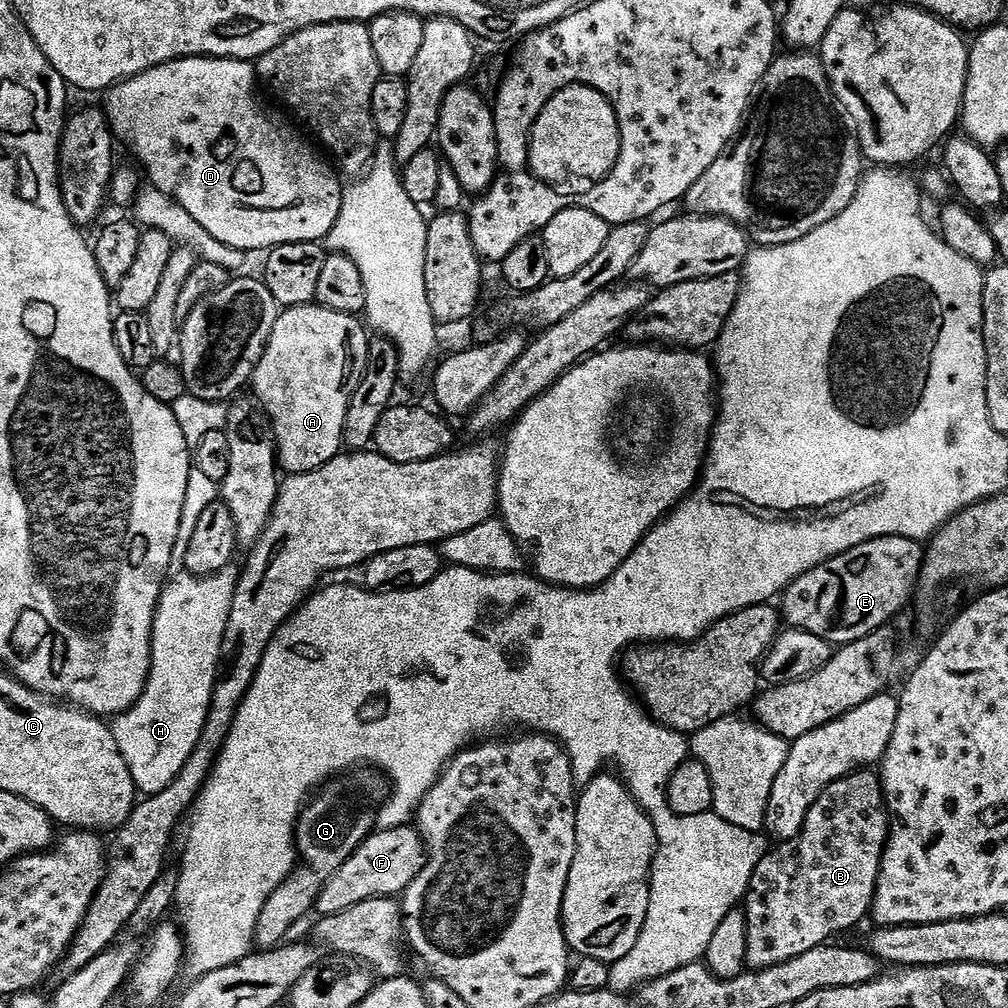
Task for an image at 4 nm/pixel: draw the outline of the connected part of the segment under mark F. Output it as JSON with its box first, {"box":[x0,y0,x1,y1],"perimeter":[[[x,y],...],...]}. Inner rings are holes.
{"box":[315,826,426,916],"perimeter":[[[412,826],[386,828],[369,834],[364,841],[334,870],[334,874],[322,886],[322,894],[318,894],[315,911],[320,916],[342,914],[342,910],[350,910],[350,906],[358,906],[358,902],[366,902],[374,898],[399,897],[418,878],[424,868],[426,845],[417,829]]]}

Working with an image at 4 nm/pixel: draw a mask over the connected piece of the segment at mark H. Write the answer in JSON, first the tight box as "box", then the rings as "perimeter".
{"box":[111,564,239,795],"perimeter":[[[232,564],[214,575],[204,577],[181,571],[165,583],[160,593],[152,627],[151,670],[147,684],[134,706],[115,717],[111,725],[119,753],[126,759],[127,768],[141,795],[161,793],[181,772],[201,737],[202,727],[209,714],[222,638],[225,636],[238,580],[239,569]]]}

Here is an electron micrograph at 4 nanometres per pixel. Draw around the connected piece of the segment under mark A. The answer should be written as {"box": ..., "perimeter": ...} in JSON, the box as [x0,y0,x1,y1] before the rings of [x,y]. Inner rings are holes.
{"box":[250,302,369,473],"perimeter":[[[315,302],[297,308],[285,308],[274,322],[270,342],[258,366],[252,371],[250,388],[256,391],[255,403],[262,409],[270,425],[276,445],[276,458],[285,473],[309,472],[341,455],[346,414],[350,398],[364,377],[369,339],[365,325],[357,317],[324,308]]]}

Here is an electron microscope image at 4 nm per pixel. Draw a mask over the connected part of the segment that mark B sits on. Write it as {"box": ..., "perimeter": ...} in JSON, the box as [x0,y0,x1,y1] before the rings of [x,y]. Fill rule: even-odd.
{"box":[702,770,890,980],"perimeter":[[[857,770],[841,780],[835,780],[810,806],[802,830],[794,838],[777,843],[758,862],[754,878],[750,878],[748,894],[742,901],[744,916],[740,910],[734,910],[722,918],[718,930],[710,938],[702,960],[708,969],[723,980],[734,978],[747,968],[769,968],[806,950],[821,947],[839,932],[848,932],[855,924],[860,924],[871,913],[872,899],[878,886],[878,874],[882,864],[884,846],[888,841],[890,817],[888,806],[884,802],[884,784],[879,775],[872,770]]]}

